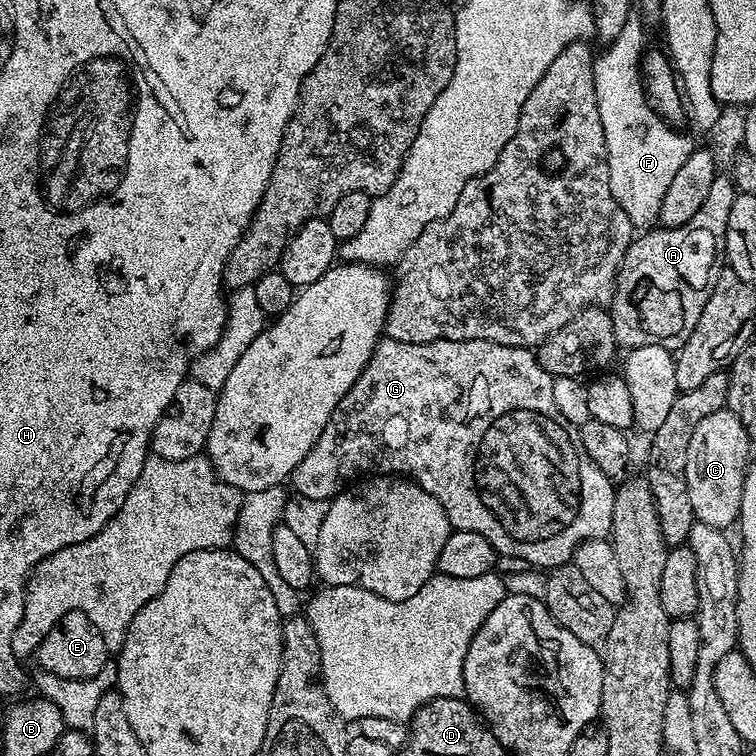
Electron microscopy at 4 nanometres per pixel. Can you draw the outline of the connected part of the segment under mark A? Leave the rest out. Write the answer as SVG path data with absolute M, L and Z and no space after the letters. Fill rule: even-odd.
M717 174L714 182L710 182L706 202L702 202L698 214L694 214L688 224L681 228L656 226L633 239L616 275L616 289L610 305L614 338L621 349L631 350L647 344L679 346L690 338L698 314L702 314L702 306L706 306L706 298L710 298L716 277L722 271L726 222L730 222L730 206L734 206L737 195L731 175Z

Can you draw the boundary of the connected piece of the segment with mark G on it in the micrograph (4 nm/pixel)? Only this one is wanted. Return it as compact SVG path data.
M381 339L374 354L366 362L362 374L358 374L358 382L354 382L346 398L342 398L342 402L334 406L334 414L330 414L326 430L318 434L318 442L314 442L310 454L306 454L306 458L302 458L302 462L298 462L292 472L291 491L297 497L331 501L333 496L361 478L395 474L416 481L422 486L422 490L426 490L426 494L434 494L434 498L442 502L442 510L446 510L446 518L452 523L453 529L482 534L482 538L486 538L486 542L494 546L497 557L509 556L512 560L521 560L521 565L539 570L551 570L567 564L579 544L587 540L605 539L611 533L616 488L613 477L602 474L602 470L598 470L598 466L590 462L590 454L586 454L586 446L582 446L579 427L567 420L562 415L562 410L558 410L558 405L554 402L553 379L549 372L542 370L542 366L536 361L536 352L530 348L502 346L489 340L439 340L415 344Z

